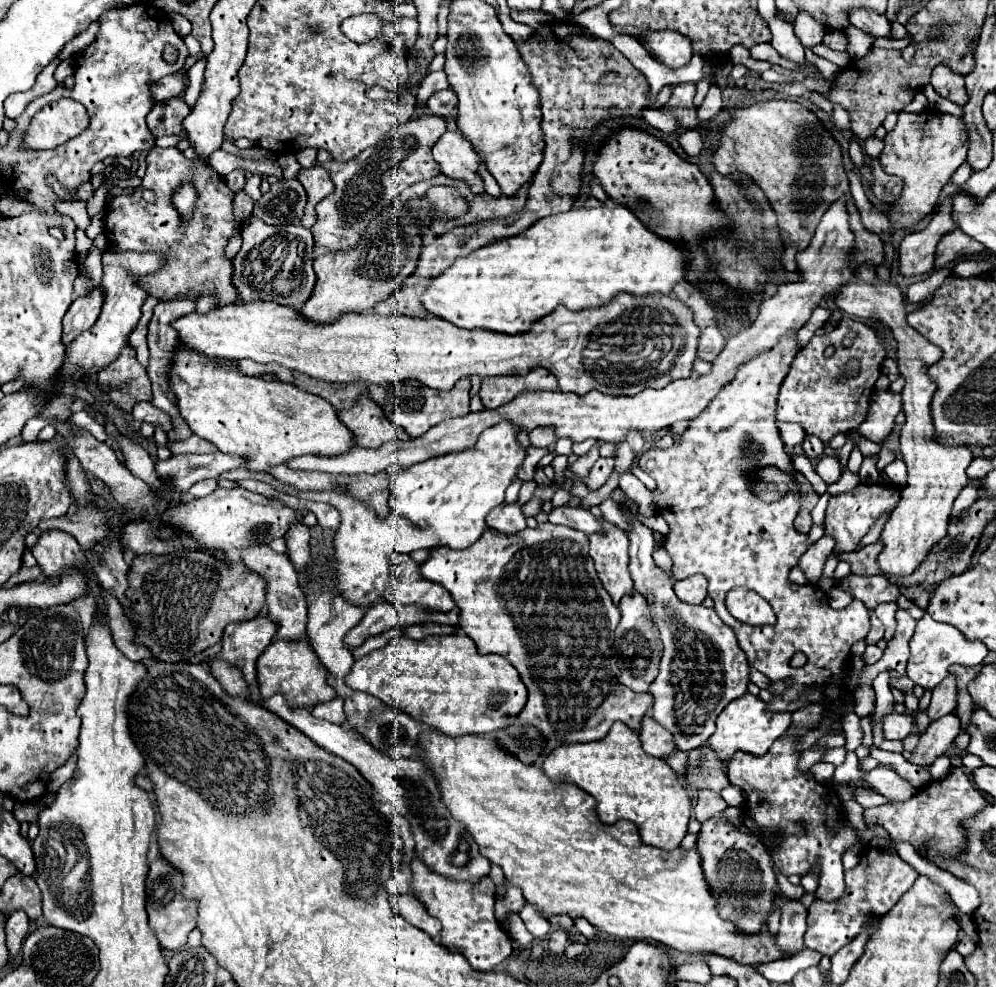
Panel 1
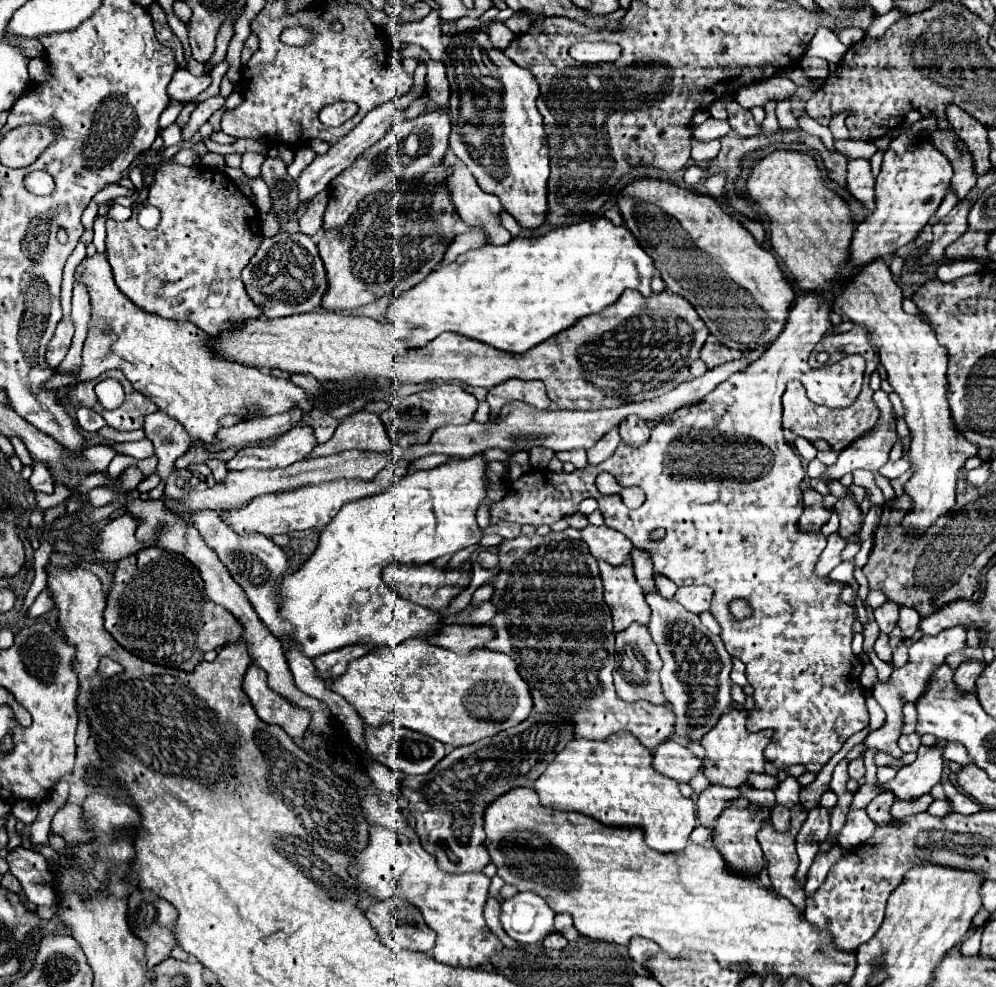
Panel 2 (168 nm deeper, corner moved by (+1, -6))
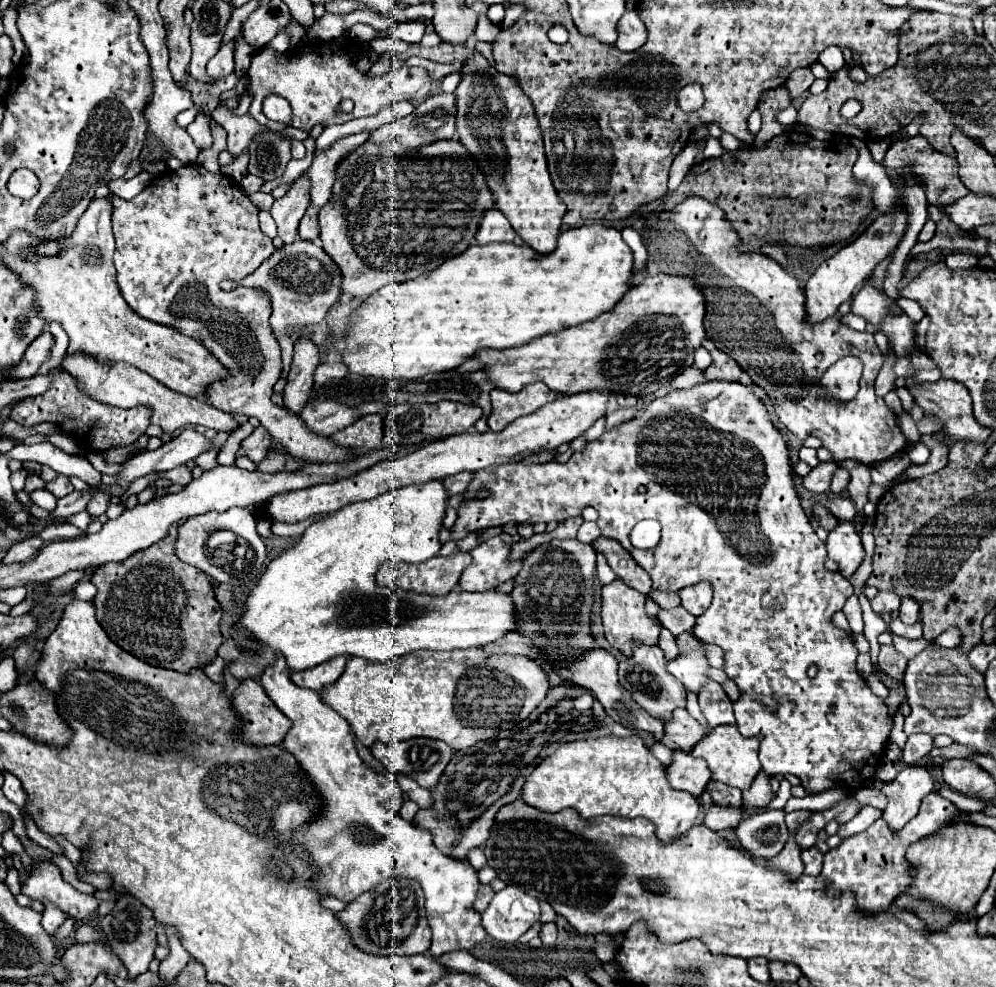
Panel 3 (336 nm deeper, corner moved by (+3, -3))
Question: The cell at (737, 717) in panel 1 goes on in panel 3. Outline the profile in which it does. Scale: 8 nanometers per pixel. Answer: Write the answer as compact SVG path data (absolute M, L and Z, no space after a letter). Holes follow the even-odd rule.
M720 725L710 733L698 747L694 747L694 757L704 757L714 781L722 781L740 791L748 789L748 753L758 753L758 737L738 735L736 725Z

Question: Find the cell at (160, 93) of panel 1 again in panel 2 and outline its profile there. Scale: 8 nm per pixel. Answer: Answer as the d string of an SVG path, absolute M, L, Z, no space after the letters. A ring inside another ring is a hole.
M178 68L168 84L168 96L176 102L186 102L196 98L206 86L210 86L210 76L196 78L186 68Z

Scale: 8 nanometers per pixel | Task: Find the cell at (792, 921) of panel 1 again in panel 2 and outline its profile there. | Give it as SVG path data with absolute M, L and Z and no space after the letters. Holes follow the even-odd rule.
M798 804L794 806L794 818L792 818L792 830L790 832L776 832L774 826L764 824L762 830L758 832L758 842L762 846L764 858L768 862L766 870L772 878L774 892L790 900L798 910L804 910L804 900L806 894L802 886L796 884L794 874L798 868L798 856L794 850L794 840L796 834L806 820L806 810Z

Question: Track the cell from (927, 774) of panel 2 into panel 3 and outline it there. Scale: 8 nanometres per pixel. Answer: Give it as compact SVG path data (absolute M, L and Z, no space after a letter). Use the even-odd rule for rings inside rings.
M904 767L896 781L882 783L874 781L872 787L880 789L888 797L888 807L882 813L882 819L888 823L892 831L900 831L916 813L920 807L922 797L926 797L930 791L934 791L934 773L932 767Z

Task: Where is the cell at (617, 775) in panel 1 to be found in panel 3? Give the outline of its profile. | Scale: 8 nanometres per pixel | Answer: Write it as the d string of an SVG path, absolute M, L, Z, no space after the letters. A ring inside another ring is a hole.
M638 735L564 743L528 775L522 789L522 801L548 813L572 807L582 819L600 815L618 815L626 819L646 817L656 825L658 839L664 843L674 839L674 835L686 833L700 811L700 805L692 795L672 789L664 765L650 753Z

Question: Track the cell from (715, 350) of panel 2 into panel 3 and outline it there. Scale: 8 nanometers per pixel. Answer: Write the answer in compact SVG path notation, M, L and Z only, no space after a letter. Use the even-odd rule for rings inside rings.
M706 341L704 345L706 345L706 349L708 349L708 351L710 351L710 355L712 355L712 365L704 371L706 381L720 379L720 381L744 383L744 381L742 381L742 379L744 379L744 377L742 377L742 375L744 375L744 371L738 367L738 363L736 363L730 355L726 355L726 353L718 351L710 341Z

